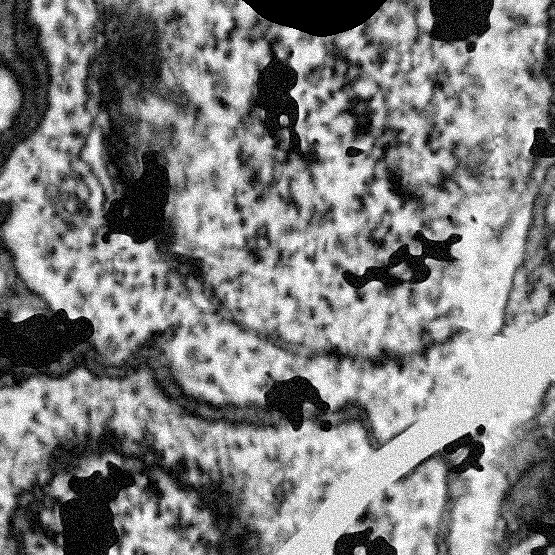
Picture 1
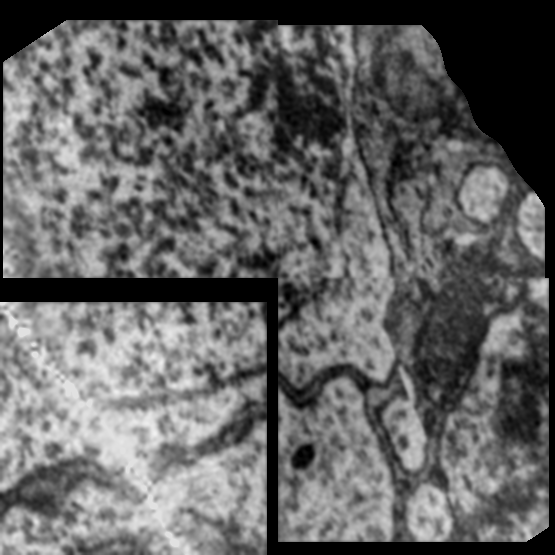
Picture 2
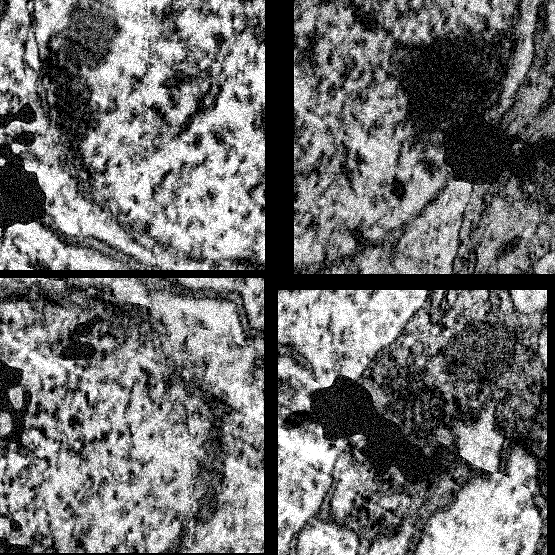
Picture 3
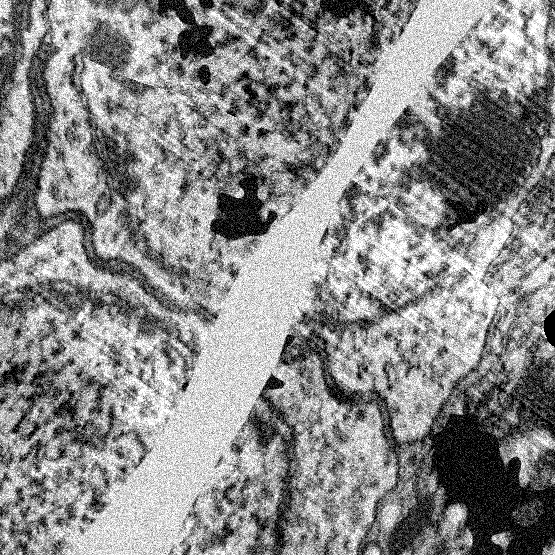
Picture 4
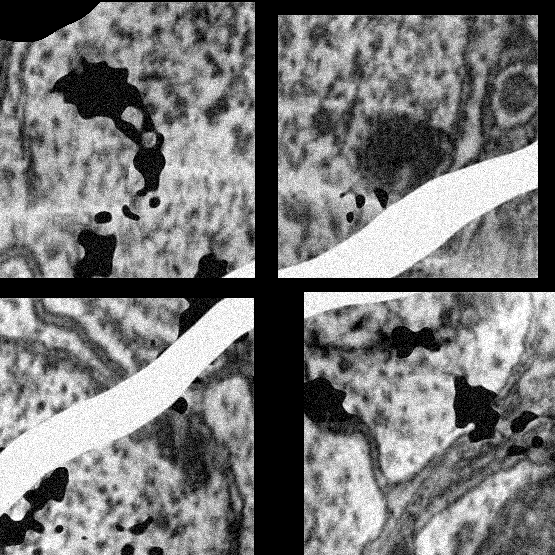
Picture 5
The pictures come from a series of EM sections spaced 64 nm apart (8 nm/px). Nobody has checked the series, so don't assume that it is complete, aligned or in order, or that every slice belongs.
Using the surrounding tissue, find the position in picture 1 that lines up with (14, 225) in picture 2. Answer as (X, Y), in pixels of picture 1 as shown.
(170, 111)

